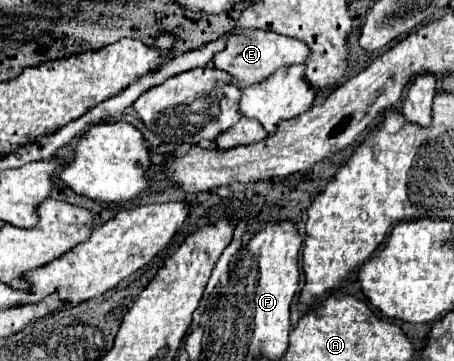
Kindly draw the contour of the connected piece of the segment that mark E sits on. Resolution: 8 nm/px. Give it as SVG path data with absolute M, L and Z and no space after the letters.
M250 29L250 31L240 31L238 35L232 35L226 43L226 49L216 53L212 57L212 63L216 69L222 69L226 73L230 73L234 79L232 83L238 87L250 87L254 83L262 83L262 79L268 79L270 75L274 75L274 71L282 69L282 67L290 67L296 63L304 63L304 59L310 55L310 47L306 47L306 43L292 39L292 37L284 37L278 35L274 31L260 31L260 29Z

